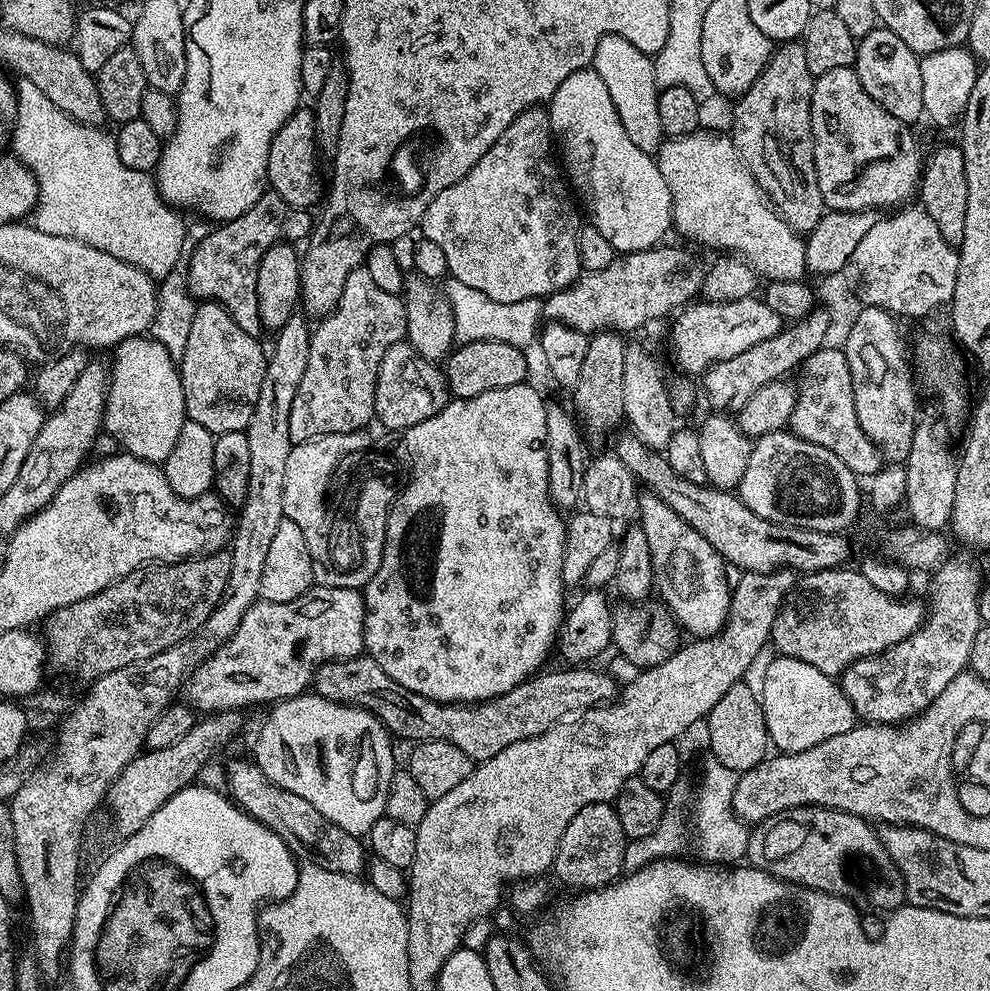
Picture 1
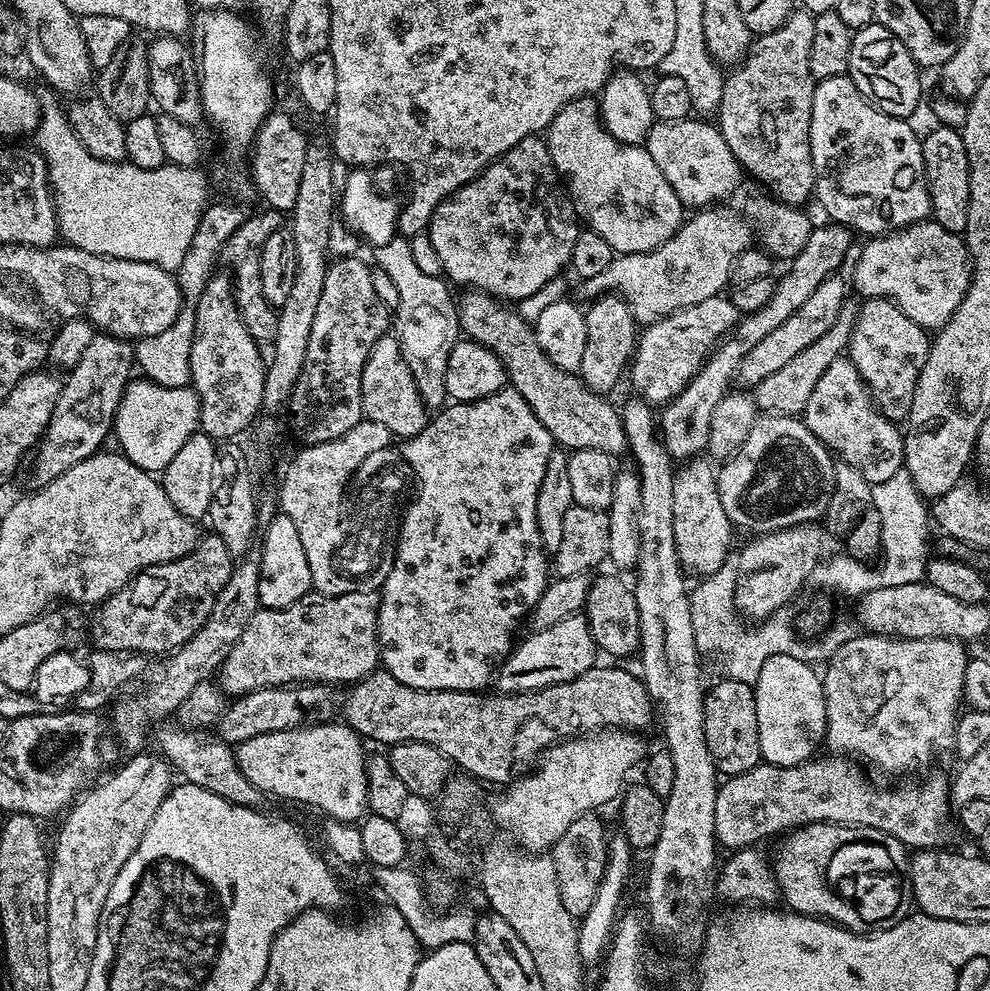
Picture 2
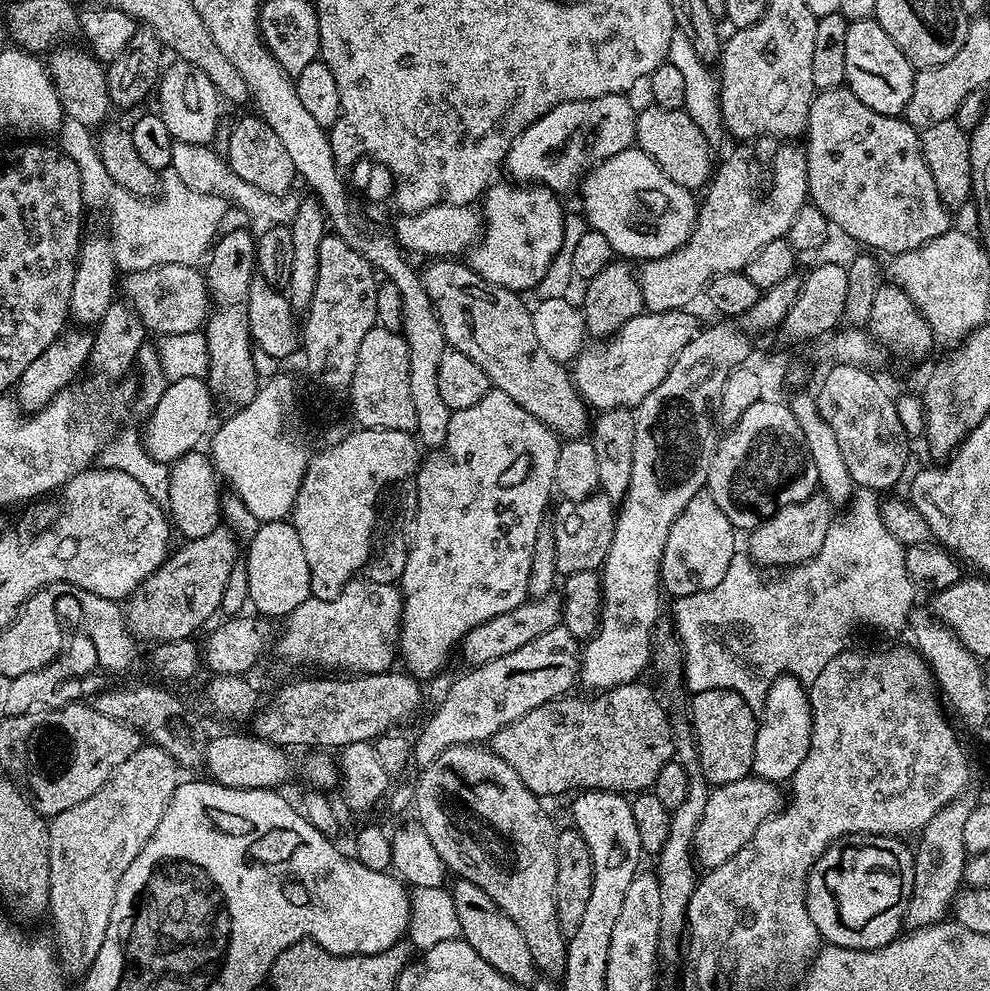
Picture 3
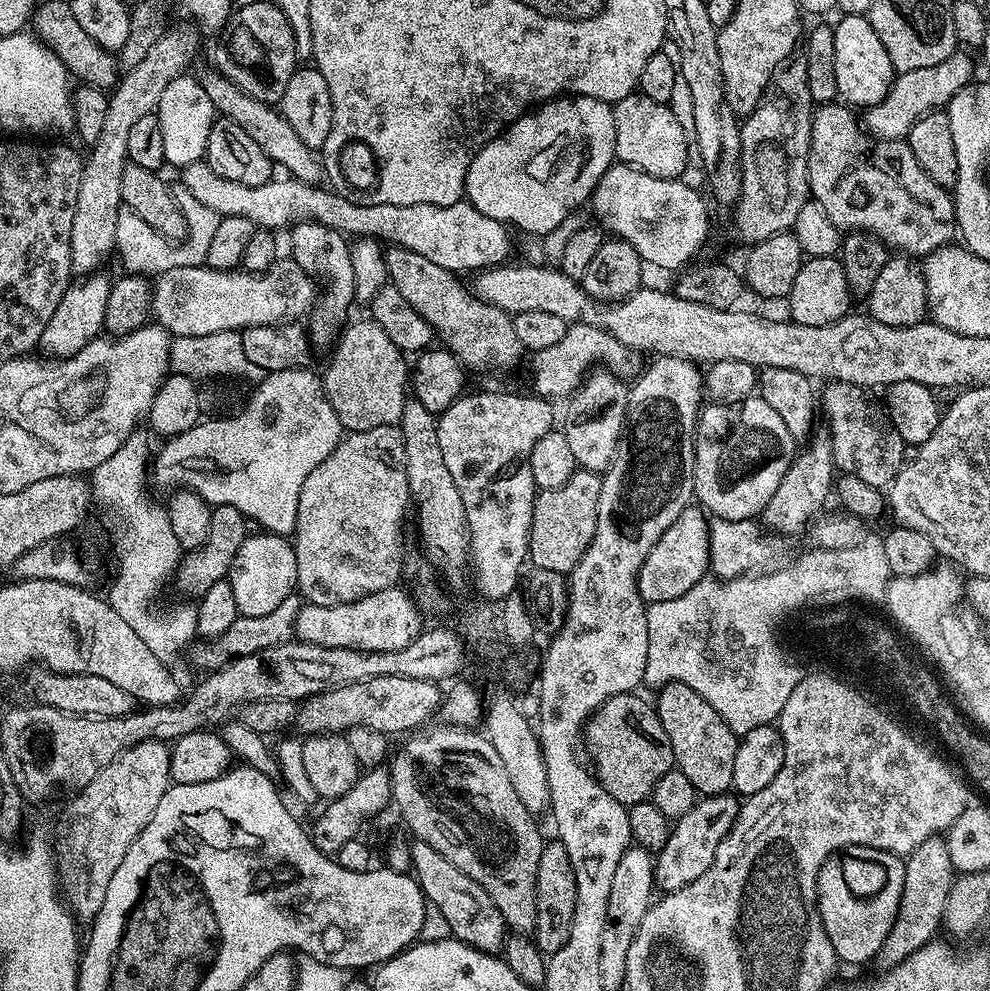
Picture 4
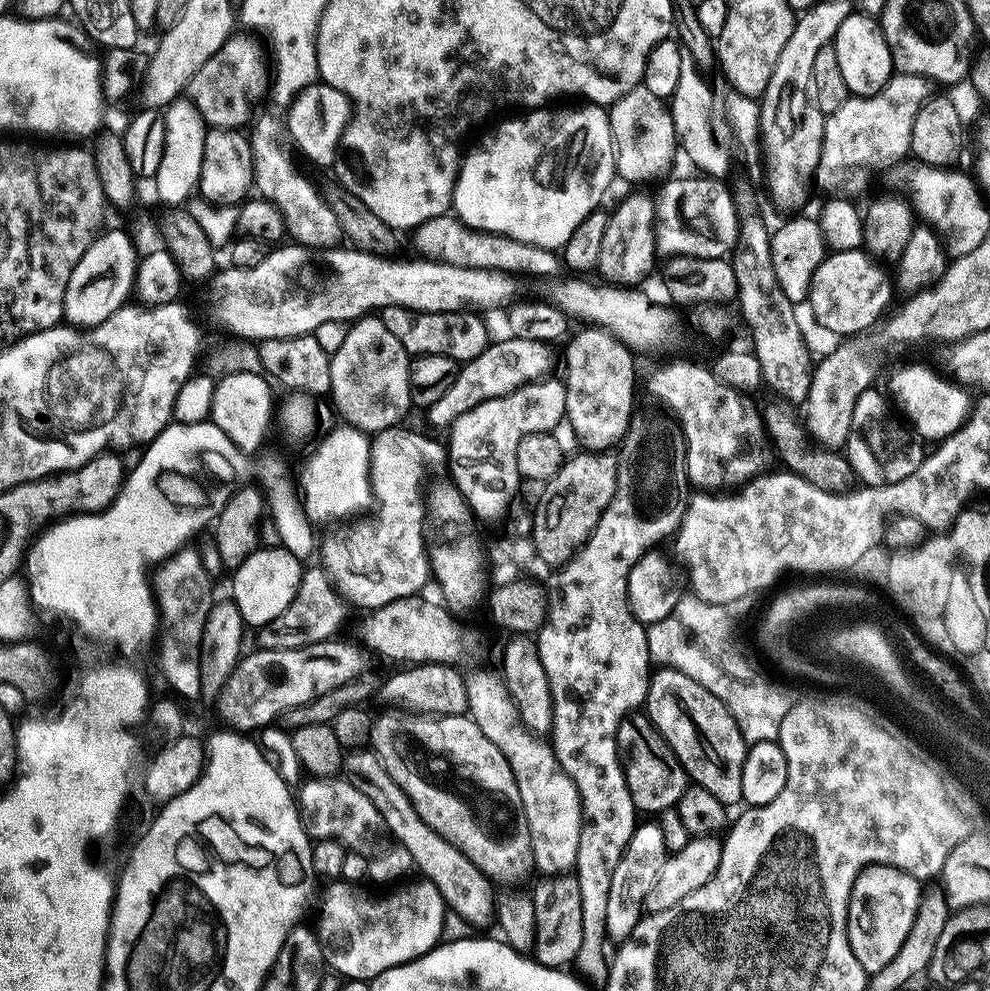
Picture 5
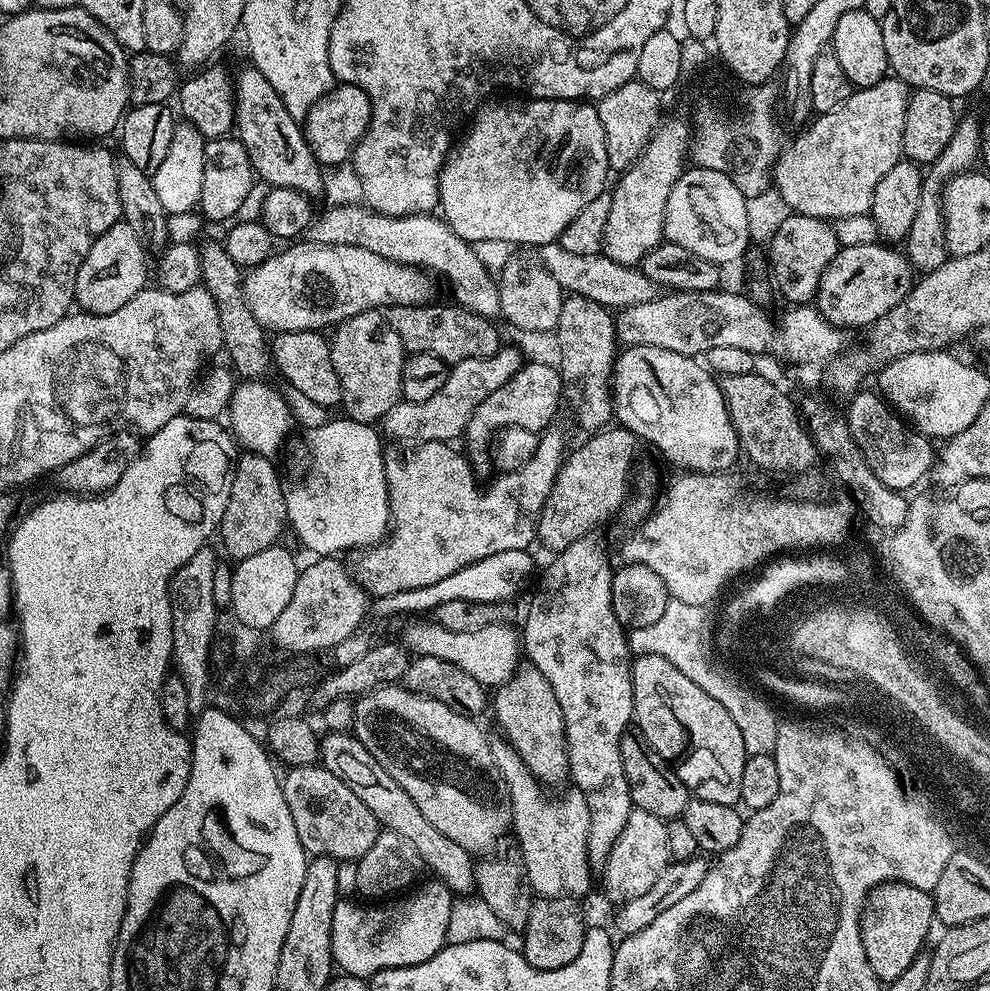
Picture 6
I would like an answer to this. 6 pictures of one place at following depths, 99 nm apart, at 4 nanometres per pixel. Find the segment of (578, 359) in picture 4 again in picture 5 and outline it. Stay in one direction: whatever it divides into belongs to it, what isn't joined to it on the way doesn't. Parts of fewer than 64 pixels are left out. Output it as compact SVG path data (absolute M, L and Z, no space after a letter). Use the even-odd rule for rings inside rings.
M512 336L508 340L489 343L478 358L467 361L461 367L458 378L454 378L454 386L438 398L438 402L427 405L428 420L432 424L451 426L466 410L474 410L482 402L495 396L505 396L536 380L543 380L552 368L552 352L543 340L527 340Z

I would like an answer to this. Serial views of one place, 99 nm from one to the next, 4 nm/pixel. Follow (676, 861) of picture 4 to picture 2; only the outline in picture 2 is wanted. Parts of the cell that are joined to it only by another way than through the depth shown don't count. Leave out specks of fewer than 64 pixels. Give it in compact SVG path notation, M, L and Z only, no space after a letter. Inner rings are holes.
M824 754L821 760L819 758L811 758L800 765L794 766L776 766L761 762L755 764L750 770L746 770L737 776L729 776L716 789L716 801L714 802L714 830L716 831L716 843L721 849L739 850L741 848L750 848L759 845L759 840L764 840L767 836L779 837L781 834L787 833L793 828L803 828L806 824L857 824L860 828L873 828L874 830L882 830L882 834L890 834L890 838L898 838L898 842L902 842L905 849L908 850L932 850L944 840L944 831L948 828L948 808L949 801L949 777L947 776L928 776L925 780L920 780L917 784L900 784L897 788L875 788L870 781L864 777L865 769L861 767L855 759L849 758L843 754Z

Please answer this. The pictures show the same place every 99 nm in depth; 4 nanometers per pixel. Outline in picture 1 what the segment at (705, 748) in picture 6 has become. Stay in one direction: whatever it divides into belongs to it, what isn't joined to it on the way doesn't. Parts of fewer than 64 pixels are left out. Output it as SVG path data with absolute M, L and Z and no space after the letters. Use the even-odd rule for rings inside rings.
M748 682L730 686L730 690L726 690L722 698L718 698L714 710L707 714L707 724L708 744L712 747L711 759L726 766L726 770L737 774L745 772L758 766L758 762L762 762L769 755L770 741L761 699L757 689L752 689Z

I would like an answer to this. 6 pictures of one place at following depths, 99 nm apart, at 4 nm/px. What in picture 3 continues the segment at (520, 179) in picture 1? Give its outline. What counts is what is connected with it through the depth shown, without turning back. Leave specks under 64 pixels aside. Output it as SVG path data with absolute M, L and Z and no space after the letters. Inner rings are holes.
M535 182L493 183L482 197L483 235L472 245L466 256L467 265L490 283L519 294L531 293L542 282L550 262L558 254L564 237L566 209L560 205L561 197Z

